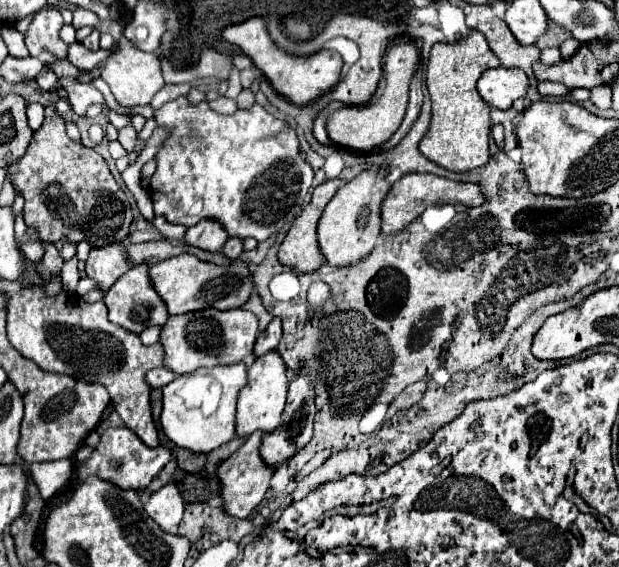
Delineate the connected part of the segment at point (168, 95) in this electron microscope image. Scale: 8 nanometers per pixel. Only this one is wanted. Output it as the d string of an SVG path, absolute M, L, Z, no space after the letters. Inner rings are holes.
M165 84L165 86L157 92L157 96L153 98L151 106L153 106L155 110L159 110L165 103L175 100L177 96L185 96L189 90L191 90L189 84Z

